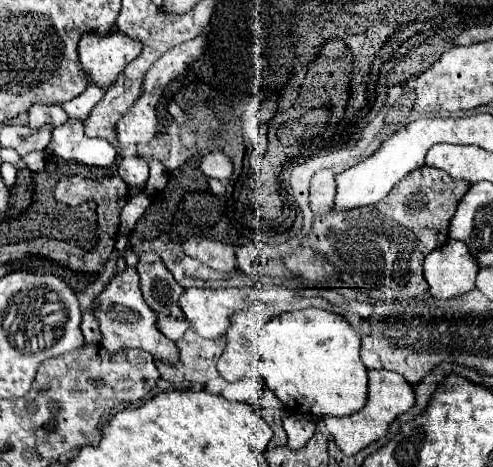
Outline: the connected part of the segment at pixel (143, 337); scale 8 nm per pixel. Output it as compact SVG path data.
M127 268L125 272L115 272L113 280L99 294L99 308L95 310L95 316L101 322L101 332L103 332L101 346L107 348L109 352L119 352L123 348L141 348L159 362L175 364L179 360L179 348L175 346L173 340L169 340L165 334L159 332L155 312L145 304L141 296L139 274L135 268Z

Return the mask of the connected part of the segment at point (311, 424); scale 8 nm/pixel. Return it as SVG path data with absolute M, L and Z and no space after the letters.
M289 414L283 418L283 428L287 432L287 448L299 450L303 448L311 436L315 434L317 420L309 414Z

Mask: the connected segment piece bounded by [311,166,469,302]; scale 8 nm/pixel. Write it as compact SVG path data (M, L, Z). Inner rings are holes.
M429 166L417 168L411 172L411 176L405 176L379 204L363 206L351 212L335 212L335 216L317 216L311 228L311 246L317 252L323 252L327 260L335 264L343 274L347 274L353 280L355 288L365 292L371 300L385 302L415 298L429 288L423 276L423 260L429 252L441 248L449 240L449 220L467 190L469 184L465 180L451 180L451 176L447 176L443 170L433 170Z

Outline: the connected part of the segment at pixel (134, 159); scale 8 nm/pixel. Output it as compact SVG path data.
M127 156L119 164L119 176L125 180L127 188L145 190L145 184L149 178L149 166L139 156Z

